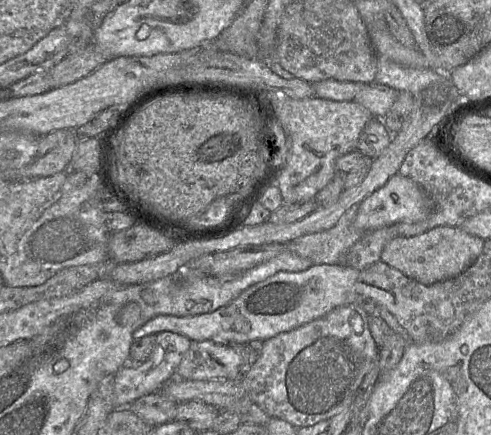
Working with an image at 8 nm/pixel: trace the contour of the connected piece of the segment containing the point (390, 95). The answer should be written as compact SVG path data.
M376 83L364 84L354 101L368 109L373 117L383 118L399 96L400 91Z

